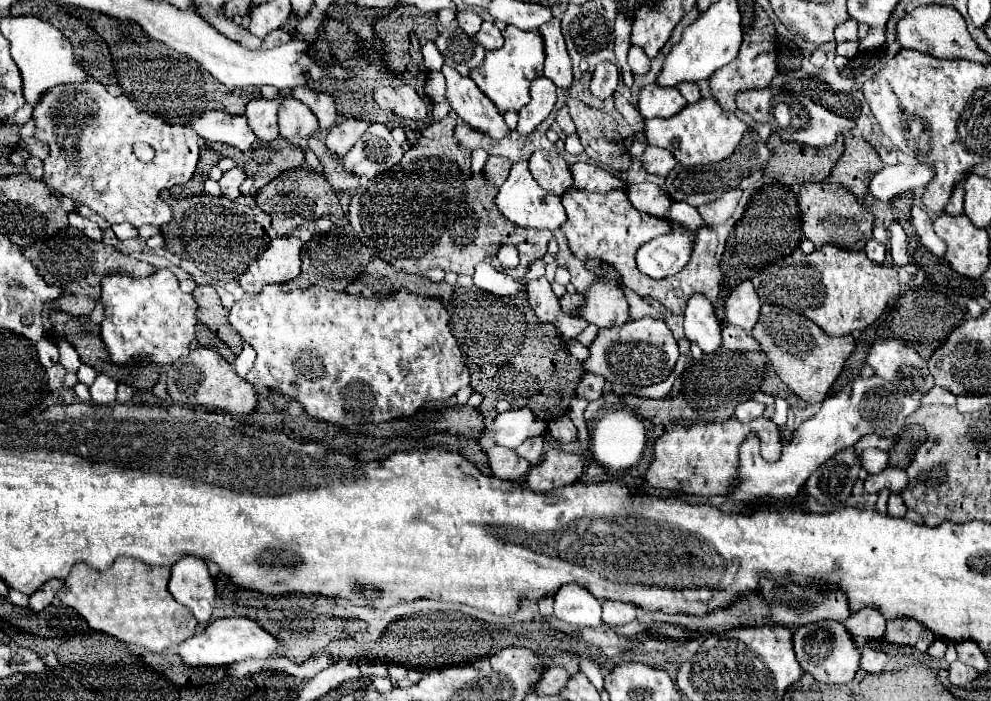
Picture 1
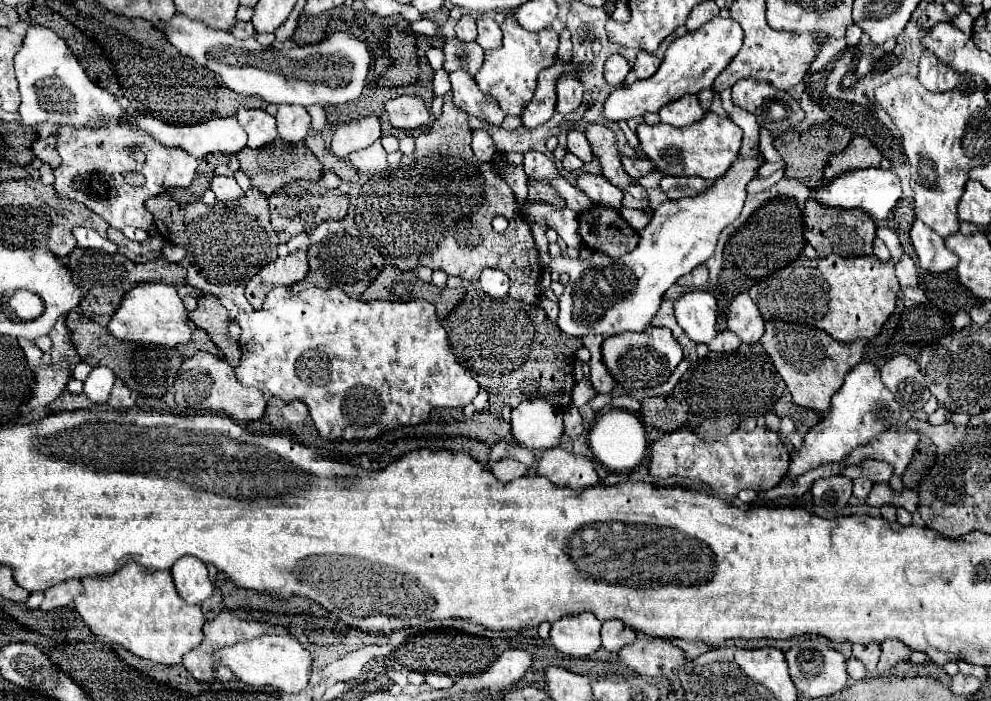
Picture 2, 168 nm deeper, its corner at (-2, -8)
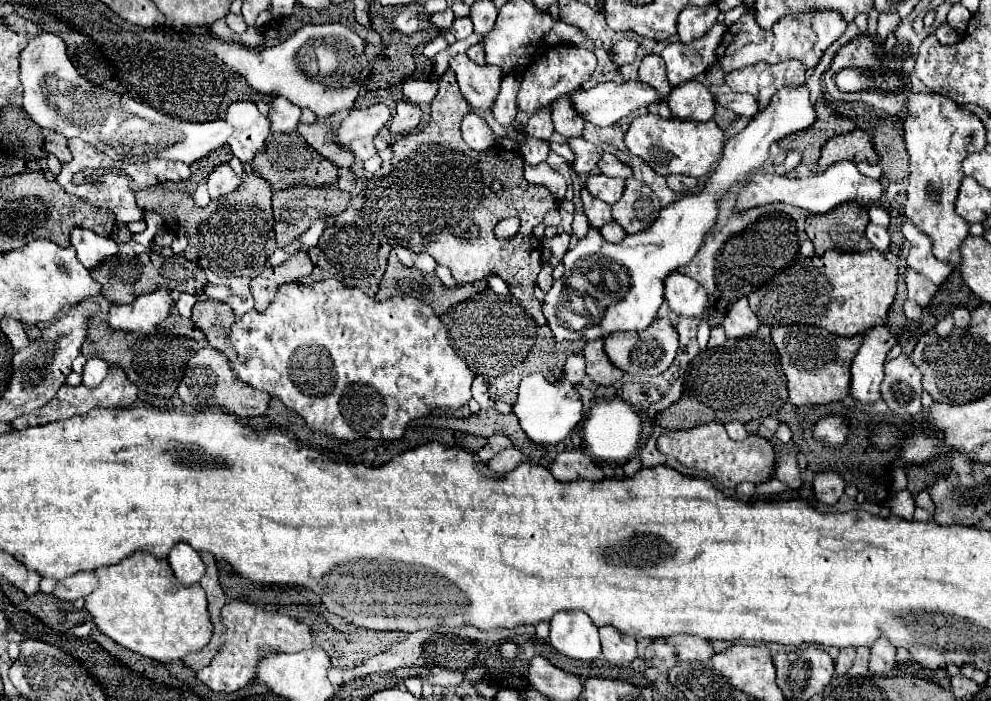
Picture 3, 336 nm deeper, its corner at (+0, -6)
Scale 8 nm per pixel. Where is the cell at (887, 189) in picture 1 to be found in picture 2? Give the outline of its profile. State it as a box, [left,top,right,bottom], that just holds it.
[815,169,901,221]

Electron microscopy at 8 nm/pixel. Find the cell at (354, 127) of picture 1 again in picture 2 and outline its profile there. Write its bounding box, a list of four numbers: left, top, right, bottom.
[331,117,381,159]

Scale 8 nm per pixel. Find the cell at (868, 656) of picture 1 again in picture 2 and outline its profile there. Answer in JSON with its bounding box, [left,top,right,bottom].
[847,657,867,679]

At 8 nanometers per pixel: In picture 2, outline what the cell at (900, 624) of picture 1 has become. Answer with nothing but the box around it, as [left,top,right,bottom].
[877,639,911,675]

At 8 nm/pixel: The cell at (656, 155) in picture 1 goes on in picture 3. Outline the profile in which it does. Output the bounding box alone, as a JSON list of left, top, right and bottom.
[599,153,633,179]

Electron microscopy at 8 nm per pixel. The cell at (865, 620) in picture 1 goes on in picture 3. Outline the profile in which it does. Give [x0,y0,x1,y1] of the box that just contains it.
[849,647,869,678]

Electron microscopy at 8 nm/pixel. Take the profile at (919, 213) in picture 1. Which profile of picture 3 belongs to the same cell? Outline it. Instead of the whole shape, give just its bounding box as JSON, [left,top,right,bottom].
[903,223,953,285]

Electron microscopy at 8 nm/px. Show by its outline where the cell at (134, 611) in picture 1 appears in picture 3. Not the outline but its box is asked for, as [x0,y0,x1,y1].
[85,553,213,663]

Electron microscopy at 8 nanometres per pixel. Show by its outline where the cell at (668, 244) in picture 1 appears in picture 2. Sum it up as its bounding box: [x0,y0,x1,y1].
[557,151,765,337]

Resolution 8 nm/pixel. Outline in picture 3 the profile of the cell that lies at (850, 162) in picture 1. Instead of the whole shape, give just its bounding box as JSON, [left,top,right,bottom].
[819,129,877,171]

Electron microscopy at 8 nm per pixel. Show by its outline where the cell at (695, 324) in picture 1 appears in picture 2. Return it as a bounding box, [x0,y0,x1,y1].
[673,291,717,343]

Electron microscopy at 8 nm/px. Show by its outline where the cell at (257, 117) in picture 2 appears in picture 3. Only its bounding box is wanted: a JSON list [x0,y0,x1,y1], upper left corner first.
[225,101,271,165]

